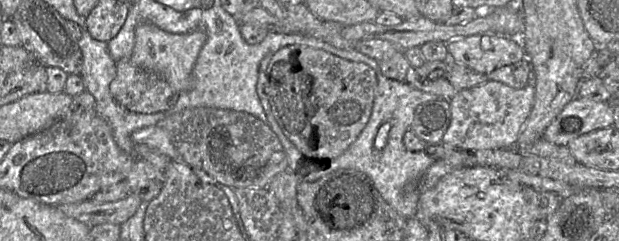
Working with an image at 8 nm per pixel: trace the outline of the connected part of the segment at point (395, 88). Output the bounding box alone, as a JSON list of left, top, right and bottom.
[270,36,438,218]

